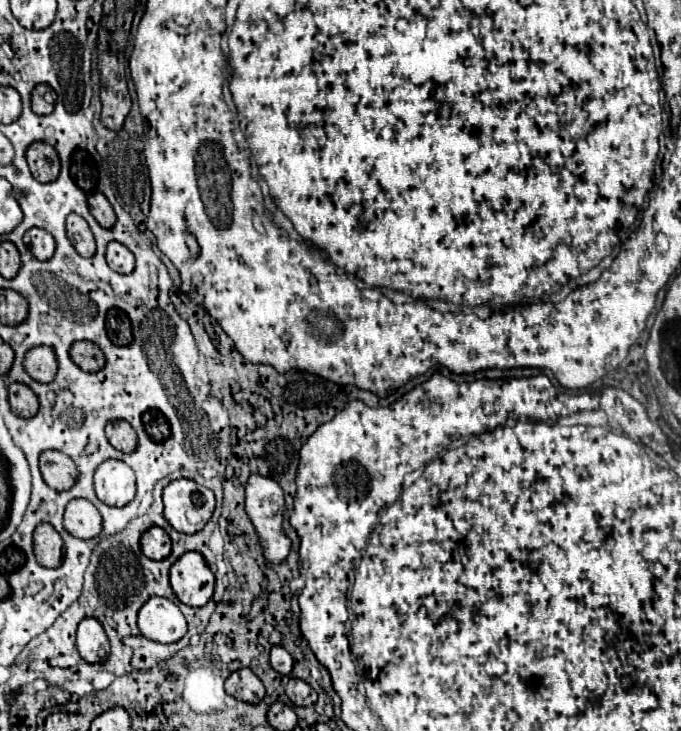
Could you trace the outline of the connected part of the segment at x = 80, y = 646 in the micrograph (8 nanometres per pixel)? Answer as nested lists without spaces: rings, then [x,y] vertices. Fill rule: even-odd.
[[[85,618],[79,624],[77,650],[79,650],[81,658],[89,664],[103,664],[107,660],[109,640],[107,640],[107,634],[105,634],[103,626],[97,620]]]

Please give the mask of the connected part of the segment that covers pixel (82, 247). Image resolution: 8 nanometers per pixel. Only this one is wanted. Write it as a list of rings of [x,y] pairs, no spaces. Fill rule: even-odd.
[[[69,214],[67,216],[67,236],[73,242],[75,250],[83,258],[91,258],[95,254],[95,238],[87,222],[79,214]]]

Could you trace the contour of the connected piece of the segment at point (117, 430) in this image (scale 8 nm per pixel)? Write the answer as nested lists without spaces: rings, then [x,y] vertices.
[[[117,420],[117,422],[109,422],[107,428],[107,438],[109,444],[121,452],[135,452],[137,448],[137,434],[131,428],[131,424],[127,424],[125,420]]]

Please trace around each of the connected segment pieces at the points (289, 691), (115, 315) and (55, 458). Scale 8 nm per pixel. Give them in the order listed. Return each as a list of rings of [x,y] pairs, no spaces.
[[[297,678],[289,680],[285,694],[287,694],[287,698],[293,706],[313,706],[317,702],[315,690],[309,684],[305,684],[303,680],[297,680]]]
[[[117,308],[110,310],[107,315],[107,334],[118,346],[126,346],[133,341],[131,323],[125,312]]]
[[[47,450],[39,458],[43,480],[49,488],[69,490],[77,482],[77,466],[69,456],[57,450]]]

